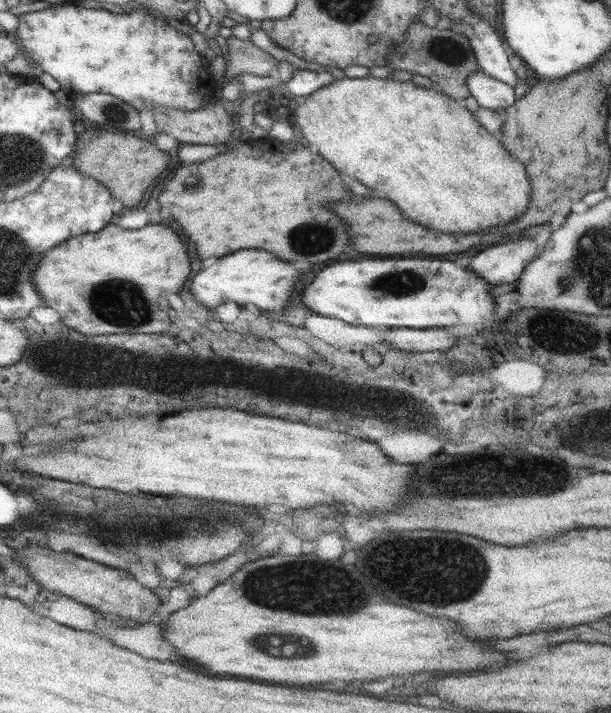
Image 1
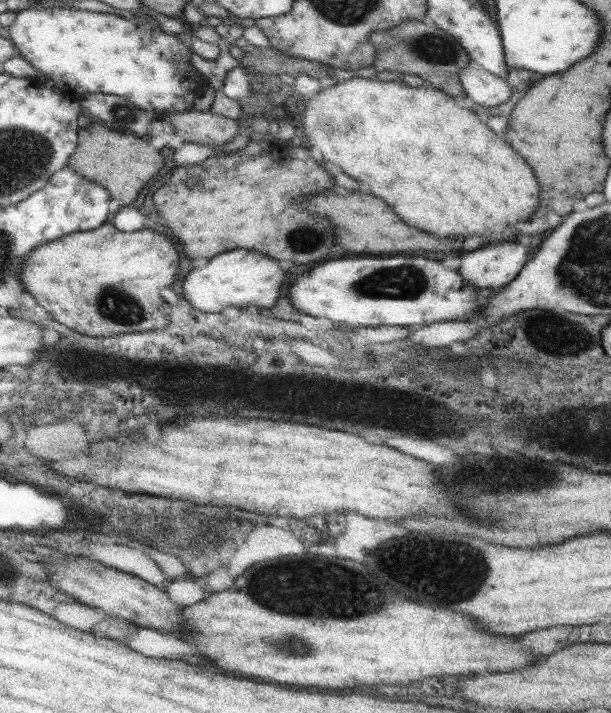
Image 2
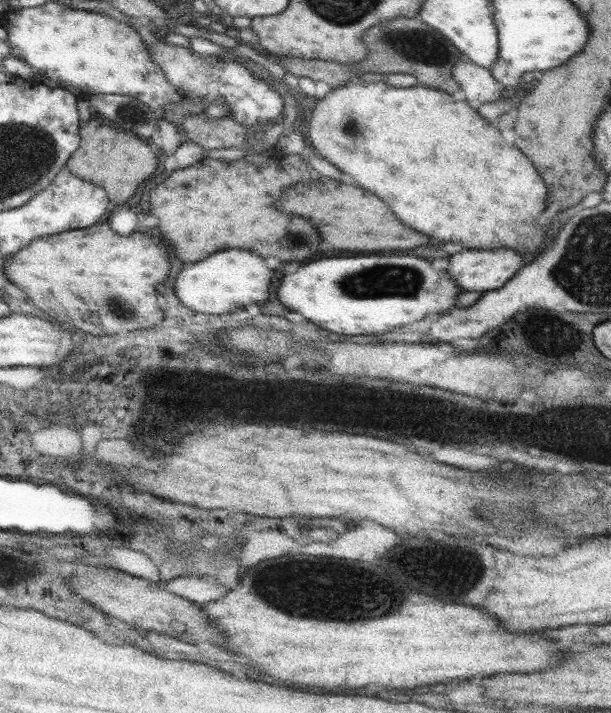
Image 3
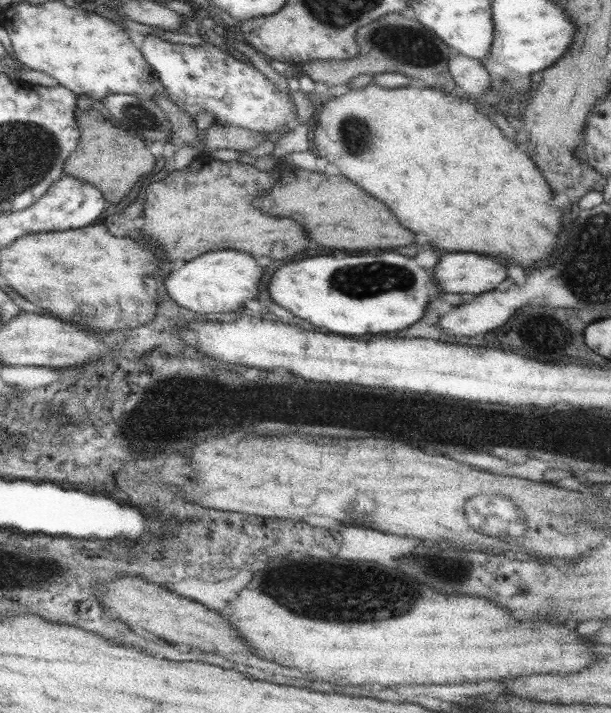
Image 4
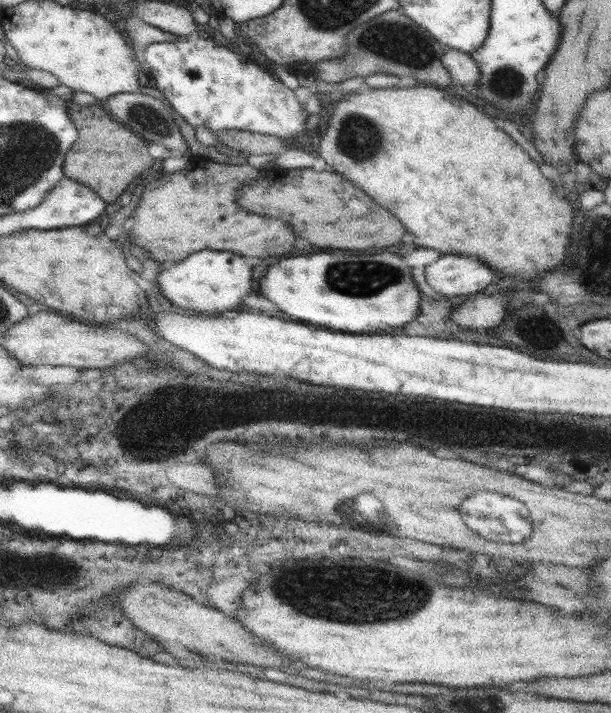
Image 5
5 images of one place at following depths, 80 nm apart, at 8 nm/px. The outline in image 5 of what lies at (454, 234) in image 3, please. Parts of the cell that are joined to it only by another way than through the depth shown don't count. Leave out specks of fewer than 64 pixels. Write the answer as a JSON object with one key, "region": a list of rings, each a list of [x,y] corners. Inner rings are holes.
{"region":[[[423,84],[423,86],[409,86],[409,88],[369,88],[365,85],[359,94],[349,94],[341,101],[332,103],[329,107],[330,117],[325,128],[325,133],[321,135],[318,153],[335,172],[343,174],[347,180],[351,180],[355,186],[359,186],[369,198],[373,198],[381,208],[389,210],[409,234],[415,236],[413,244],[419,248],[431,248],[441,254],[461,254],[461,256],[471,256],[475,260],[493,268],[494,272],[513,276],[518,274],[525,280],[532,283],[531,278],[539,278],[547,270],[553,270],[563,266],[565,262],[565,248],[569,246],[569,232],[571,232],[571,222],[573,222],[573,211],[571,204],[565,198],[559,198],[555,192],[555,186],[541,176],[539,168],[535,162],[529,160],[529,156],[495,124],[498,119],[486,115],[472,99],[463,100],[453,96],[445,90]]]}

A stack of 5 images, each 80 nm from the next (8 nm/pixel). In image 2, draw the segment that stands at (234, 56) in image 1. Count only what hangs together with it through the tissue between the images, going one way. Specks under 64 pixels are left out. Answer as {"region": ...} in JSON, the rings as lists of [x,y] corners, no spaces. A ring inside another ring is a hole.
{"region":[[[240,37],[235,39],[235,44],[245,51],[242,60],[239,61],[245,68],[250,66],[252,70],[259,74],[297,76],[298,74],[306,74],[311,78],[326,78],[329,75],[328,66],[325,63],[310,61],[299,57],[288,57],[283,55],[276,49],[259,48],[251,45]]]}

